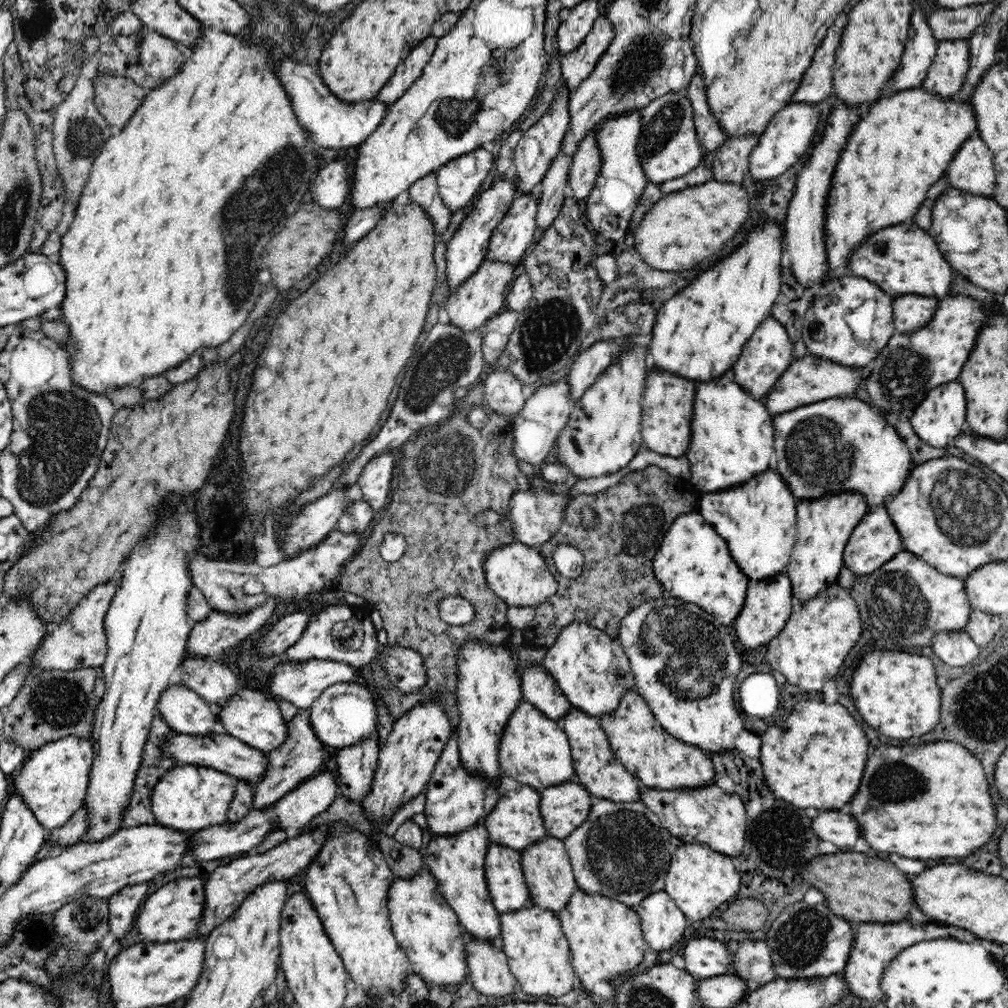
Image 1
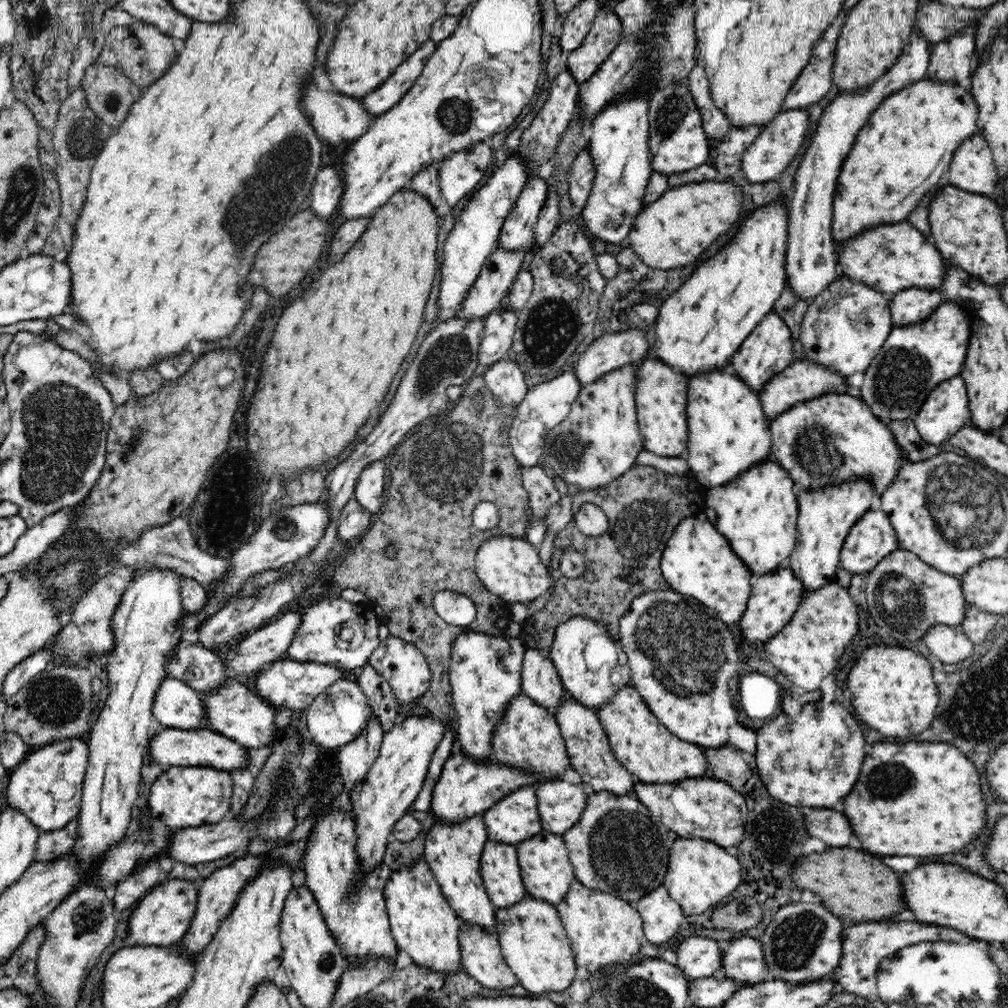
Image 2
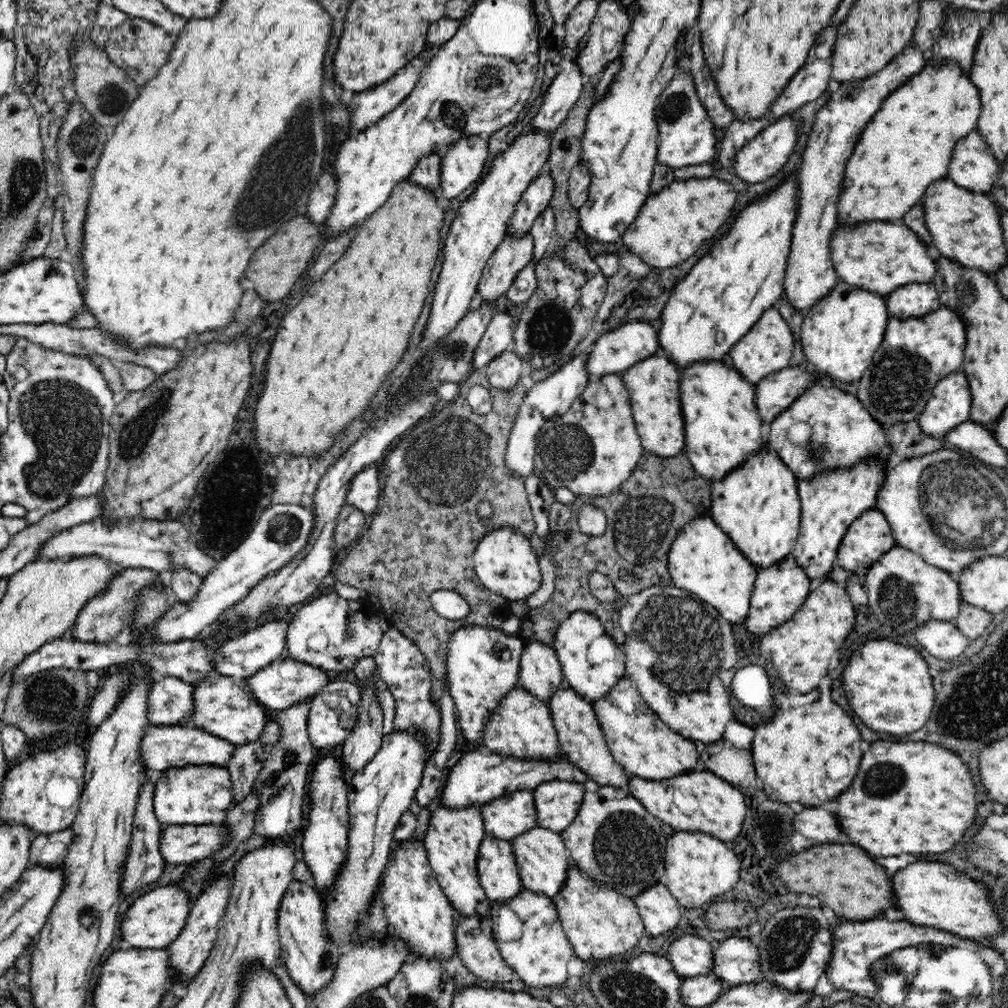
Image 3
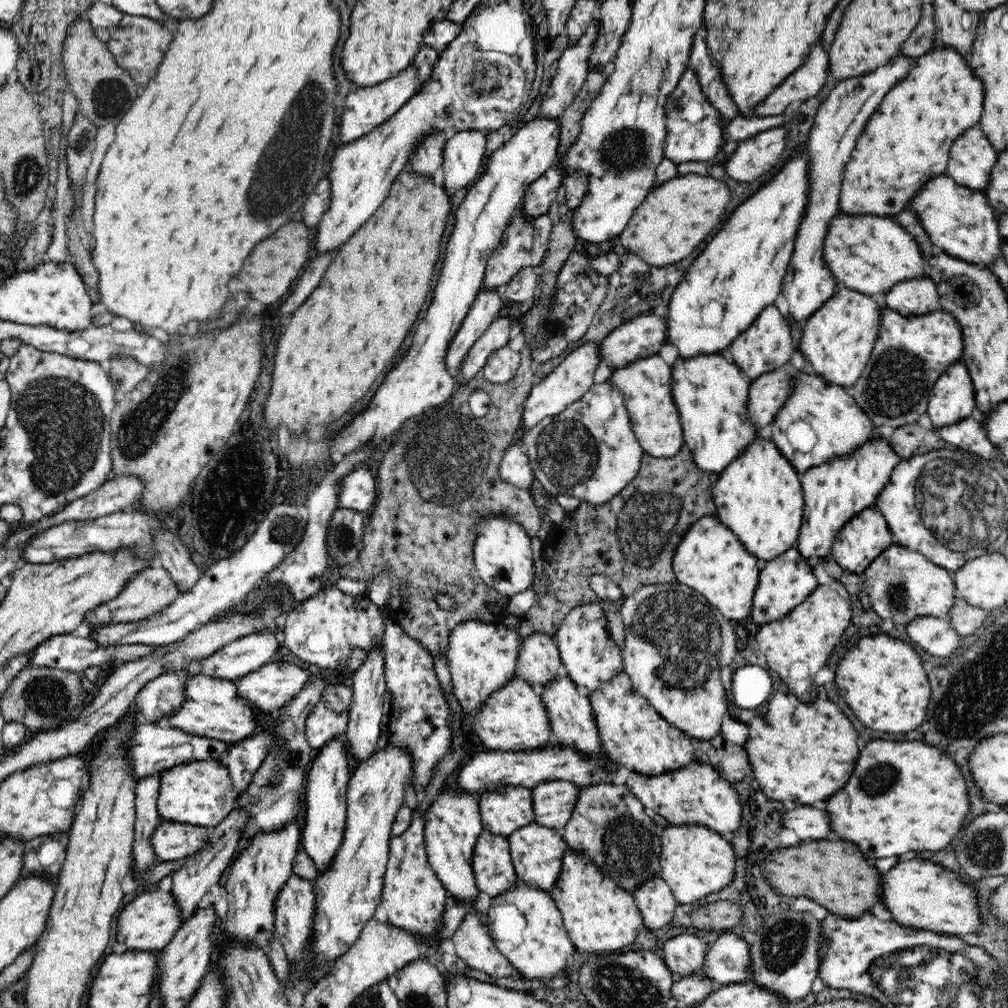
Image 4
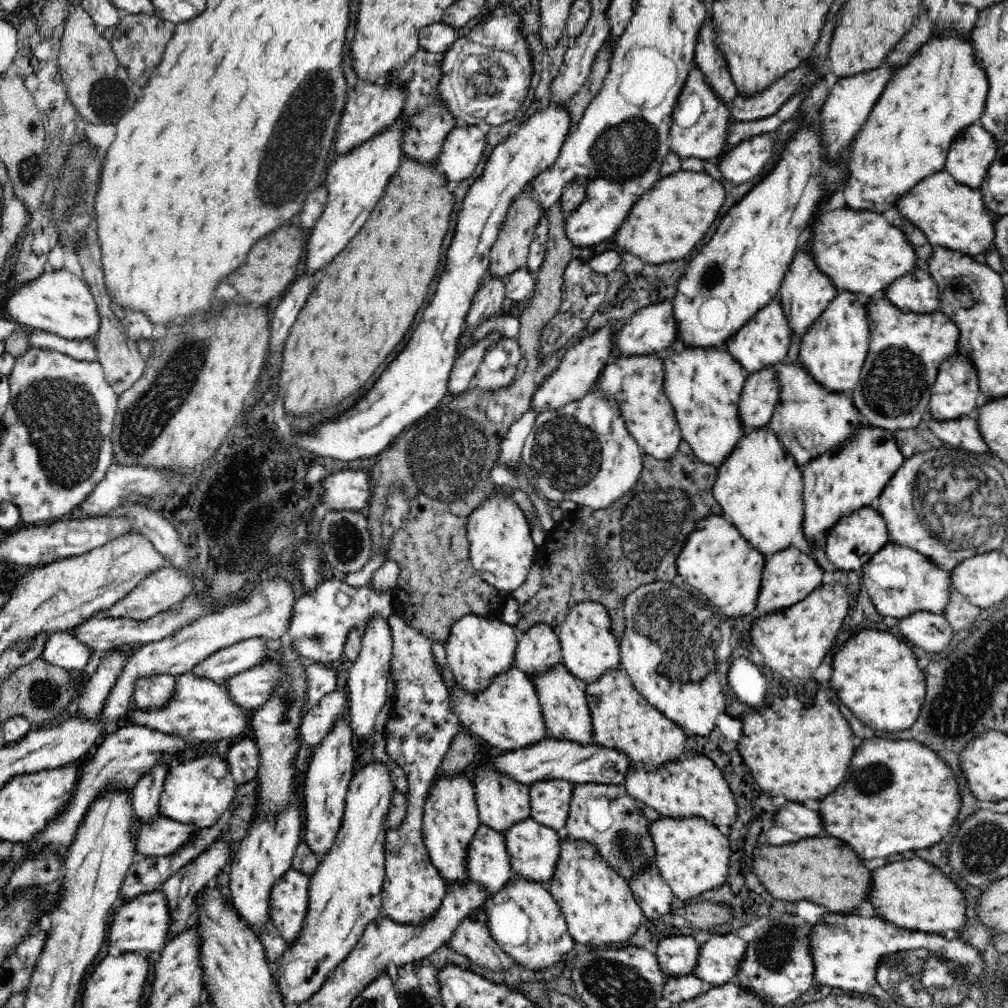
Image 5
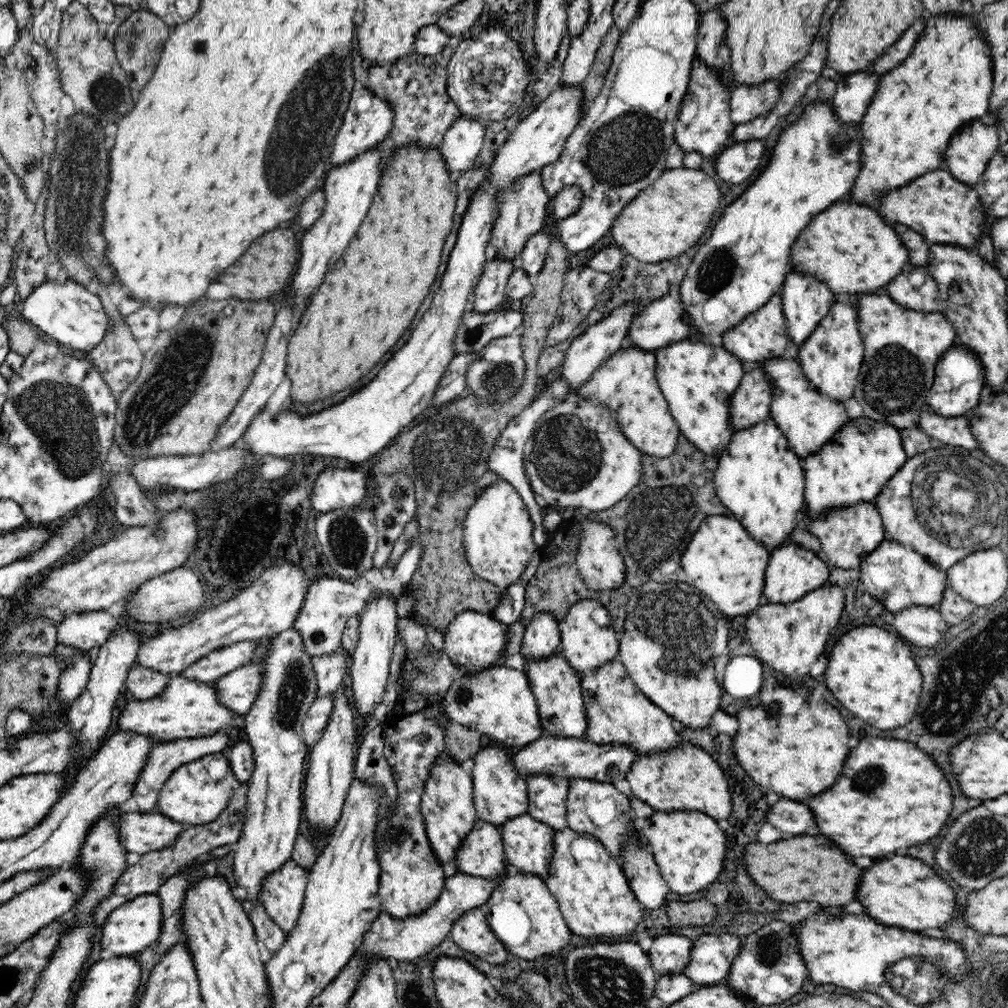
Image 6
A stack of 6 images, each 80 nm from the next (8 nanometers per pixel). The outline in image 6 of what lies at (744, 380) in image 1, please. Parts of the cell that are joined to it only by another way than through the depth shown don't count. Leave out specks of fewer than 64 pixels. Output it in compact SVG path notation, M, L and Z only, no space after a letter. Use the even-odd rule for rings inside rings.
M777 293L762 308L748 314L738 326L734 326L723 334L723 346L726 350L730 351L742 364L750 362L750 364L758 364L758 366L764 360L786 355L789 350L788 342L788 327L783 304Z

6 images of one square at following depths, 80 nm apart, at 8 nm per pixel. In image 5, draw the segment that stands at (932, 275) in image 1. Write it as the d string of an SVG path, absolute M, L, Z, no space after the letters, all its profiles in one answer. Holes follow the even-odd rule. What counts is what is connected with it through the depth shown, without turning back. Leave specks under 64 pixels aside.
M847 205L818 218L804 239L810 241L810 253L816 267L830 277L834 287L862 297L883 295L893 280L916 268L914 248L906 242L900 228L886 222L880 214L858 212Z

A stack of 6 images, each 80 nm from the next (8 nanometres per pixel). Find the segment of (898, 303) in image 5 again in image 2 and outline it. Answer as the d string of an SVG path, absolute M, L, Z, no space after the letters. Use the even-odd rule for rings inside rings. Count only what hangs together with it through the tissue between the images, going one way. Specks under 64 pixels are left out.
M910 288L896 293L890 302L890 312L895 326L908 326L926 320L942 302L939 292L922 292Z

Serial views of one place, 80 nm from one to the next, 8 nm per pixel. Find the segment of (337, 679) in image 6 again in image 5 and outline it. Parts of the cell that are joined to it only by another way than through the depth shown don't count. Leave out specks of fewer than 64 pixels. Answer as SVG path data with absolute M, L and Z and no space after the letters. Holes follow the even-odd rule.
M308 662L306 676L308 692L306 692L304 708L301 709L302 717L326 694L337 691L336 670L330 664Z

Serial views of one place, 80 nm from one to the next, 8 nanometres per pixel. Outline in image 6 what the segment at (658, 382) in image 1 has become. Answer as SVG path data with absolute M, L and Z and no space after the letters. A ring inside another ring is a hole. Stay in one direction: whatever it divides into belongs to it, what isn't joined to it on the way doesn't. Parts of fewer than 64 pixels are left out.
M630 347L617 350L590 376L588 382L574 390L573 398L595 400L616 412L622 435L643 454L666 458L678 444L678 424L670 416L668 404L658 388L653 351Z

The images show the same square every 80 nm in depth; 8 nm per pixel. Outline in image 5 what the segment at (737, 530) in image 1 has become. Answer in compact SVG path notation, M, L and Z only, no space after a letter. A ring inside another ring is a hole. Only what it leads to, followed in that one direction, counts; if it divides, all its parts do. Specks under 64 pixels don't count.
M765 426L749 428L717 468L713 486L722 517L730 520L754 548L770 555L792 546L794 536L803 528L805 508L801 467L785 451L777 436Z

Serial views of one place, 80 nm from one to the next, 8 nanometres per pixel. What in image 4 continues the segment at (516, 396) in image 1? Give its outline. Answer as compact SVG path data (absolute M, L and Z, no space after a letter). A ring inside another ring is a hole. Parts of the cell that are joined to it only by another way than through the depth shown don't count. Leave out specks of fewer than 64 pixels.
M508 344L492 352L482 366L481 374L486 382L492 384L506 384L510 382L520 366L521 353L512 351Z

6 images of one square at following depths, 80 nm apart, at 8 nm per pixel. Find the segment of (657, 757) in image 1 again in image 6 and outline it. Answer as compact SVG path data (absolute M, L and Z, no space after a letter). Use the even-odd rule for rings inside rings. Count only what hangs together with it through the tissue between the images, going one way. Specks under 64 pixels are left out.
M618 660L598 668L594 674L580 674L579 678L588 717L586 741L599 745L624 744L638 756L662 752L679 744L678 734L672 727L673 718L638 691L624 664Z

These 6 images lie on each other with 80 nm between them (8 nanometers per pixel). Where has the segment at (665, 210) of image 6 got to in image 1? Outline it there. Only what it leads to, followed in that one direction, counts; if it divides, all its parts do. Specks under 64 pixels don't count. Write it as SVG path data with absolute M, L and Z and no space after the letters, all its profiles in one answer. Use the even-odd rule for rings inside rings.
M714 179L696 187L670 192L650 209L634 231L634 248L655 269L678 272L692 269L722 250L722 246L734 238L748 220L750 204L742 185Z

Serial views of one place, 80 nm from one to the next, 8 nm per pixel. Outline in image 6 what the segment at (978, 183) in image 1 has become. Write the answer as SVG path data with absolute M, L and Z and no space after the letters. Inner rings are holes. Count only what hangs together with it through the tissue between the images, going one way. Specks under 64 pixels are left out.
M972 120L950 138L945 154L953 178L970 187L976 185L998 151L998 131L986 120Z

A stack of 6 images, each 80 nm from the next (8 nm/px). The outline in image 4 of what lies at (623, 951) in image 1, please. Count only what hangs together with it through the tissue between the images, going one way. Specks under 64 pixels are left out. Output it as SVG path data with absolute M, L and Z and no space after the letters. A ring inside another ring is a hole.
M569 847L564 852L562 870L560 870L556 886L554 886L554 890L550 894L562 914L563 926L576 951L588 953L620 952L624 946L636 943L639 936L638 932L644 926L643 916L635 903L632 893L620 888L611 878L608 878L599 870L591 860L587 860L581 852L574 852Z

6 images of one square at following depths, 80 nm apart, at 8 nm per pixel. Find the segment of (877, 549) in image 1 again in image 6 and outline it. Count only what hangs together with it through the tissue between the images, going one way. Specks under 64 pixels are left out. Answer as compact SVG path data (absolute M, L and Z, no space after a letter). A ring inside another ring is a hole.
M858 502L858 504L844 506L844 508L832 508L832 510L828 510L826 514L816 516L816 518L809 515L809 512L807 512L807 504L804 504L804 506L802 506L802 518L798 520L797 528L808 531L820 539L821 549L824 551L824 554L826 554L827 561L832 566L841 569L858 568L862 560L864 560L870 552L876 550L878 544L885 539L885 530L880 513L875 505L870 502Z

